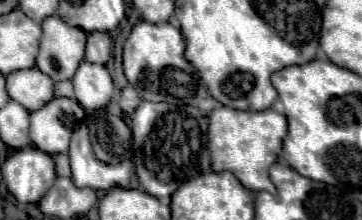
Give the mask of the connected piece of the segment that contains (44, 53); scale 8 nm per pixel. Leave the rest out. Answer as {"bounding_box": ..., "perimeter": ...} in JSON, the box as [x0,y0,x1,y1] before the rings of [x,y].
{"bounding_box":[36,16,86,82],"perimeter":[[[48,16],[42,22],[42,40],[36,58],[36,66],[48,74],[54,82],[74,76],[78,64],[84,60],[86,32],[64,24],[60,16]]]}

